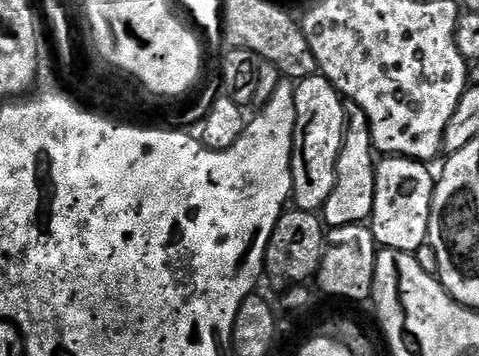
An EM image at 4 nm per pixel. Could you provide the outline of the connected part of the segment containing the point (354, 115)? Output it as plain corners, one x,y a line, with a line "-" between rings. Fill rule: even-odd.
345,100
344,137
338,154
336,181
334,190
330,190
330,198
326,198
322,209
322,219
328,228
354,226
371,221
374,210
377,159
377,153
372,146
372,135
368,129
368,119
366,114
362,114
362,106
358,106
352,100

